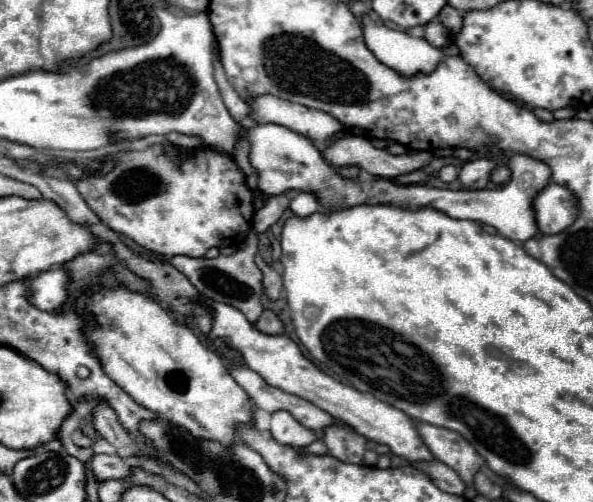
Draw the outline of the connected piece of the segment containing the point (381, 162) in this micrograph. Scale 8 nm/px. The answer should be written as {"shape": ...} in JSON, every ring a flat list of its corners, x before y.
{"shape":[[350,134,346,138,336,140,322,154,336,168,356,164,362,170,384,176,384,178,396,178,400,174,410,174,414,170,428,166,434,158,432,152,408,152,402,156,394,156,388,150,374,148,368,138,350,136]]}

